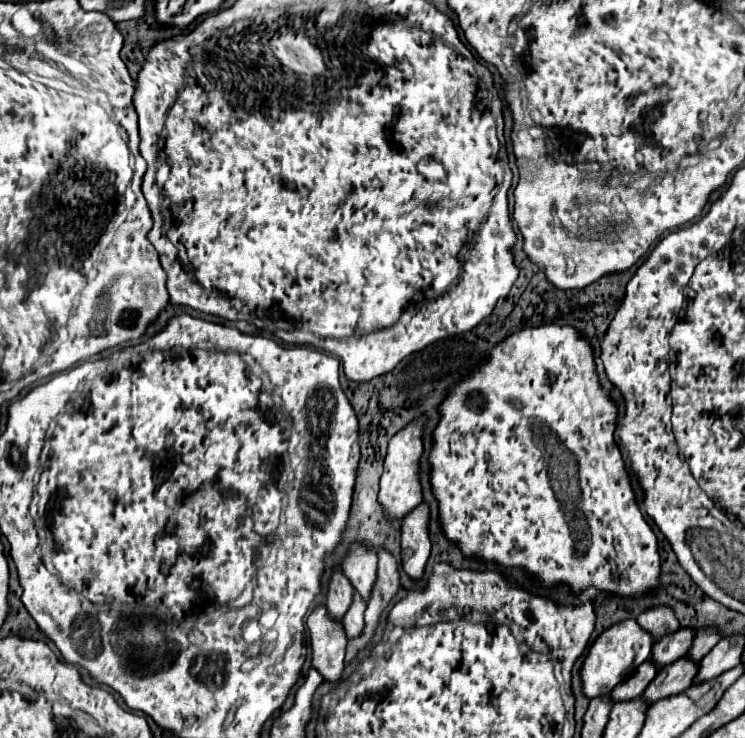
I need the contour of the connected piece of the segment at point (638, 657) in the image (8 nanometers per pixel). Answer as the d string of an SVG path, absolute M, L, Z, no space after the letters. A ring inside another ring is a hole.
M626 619L610 629L606 629L590 647L588 657L582 667L582 691L586 697L598 697L610 693L630 671L636 671L640 663L644 663L650 657L650 651L654 647L654 637L648 631L642 631L638 627L636 619Z

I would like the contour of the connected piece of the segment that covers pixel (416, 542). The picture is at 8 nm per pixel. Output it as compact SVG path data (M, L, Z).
M420 503L406 519L402 519L402 565L404 571L420 579L430 557L430 537L428 537L428 521L430 521L430 505Z

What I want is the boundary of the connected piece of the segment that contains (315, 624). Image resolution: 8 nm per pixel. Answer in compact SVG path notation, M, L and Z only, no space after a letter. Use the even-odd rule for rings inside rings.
M318 605L308 615L308 633L312 645L312 665L328 681L338 681L344 669L348 637L338 619L326 615L326 605Z

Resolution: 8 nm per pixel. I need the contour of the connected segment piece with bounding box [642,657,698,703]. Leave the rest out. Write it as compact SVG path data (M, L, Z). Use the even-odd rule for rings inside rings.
M682 657L676 663L670 663L670 667L660 667L642 697L648 703L654 703L658 699L682 693L694 683L694 675L698 675L698 663L690 663L690 659Z

